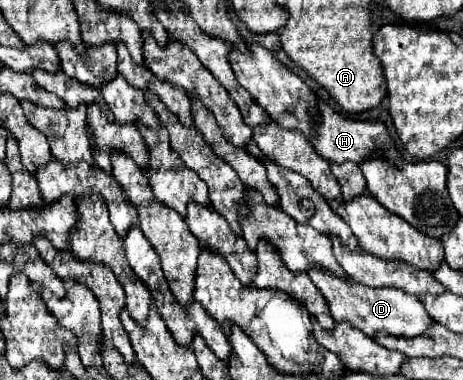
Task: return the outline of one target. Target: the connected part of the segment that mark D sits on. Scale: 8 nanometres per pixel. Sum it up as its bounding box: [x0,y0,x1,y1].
[309,270,435,338]

